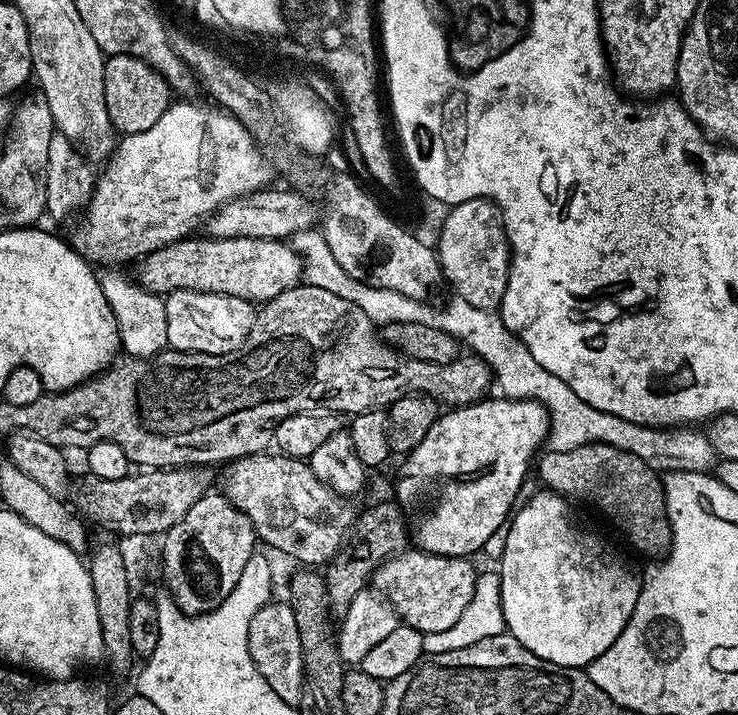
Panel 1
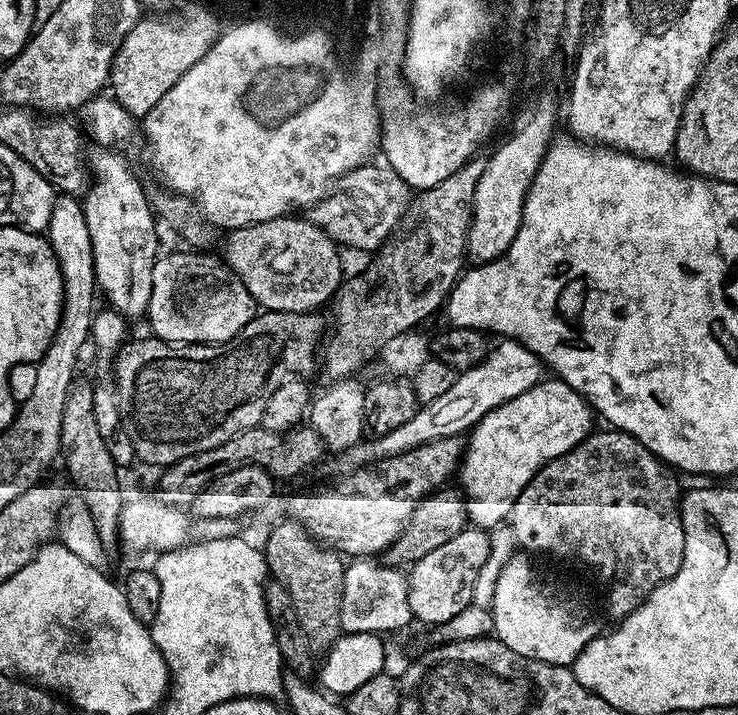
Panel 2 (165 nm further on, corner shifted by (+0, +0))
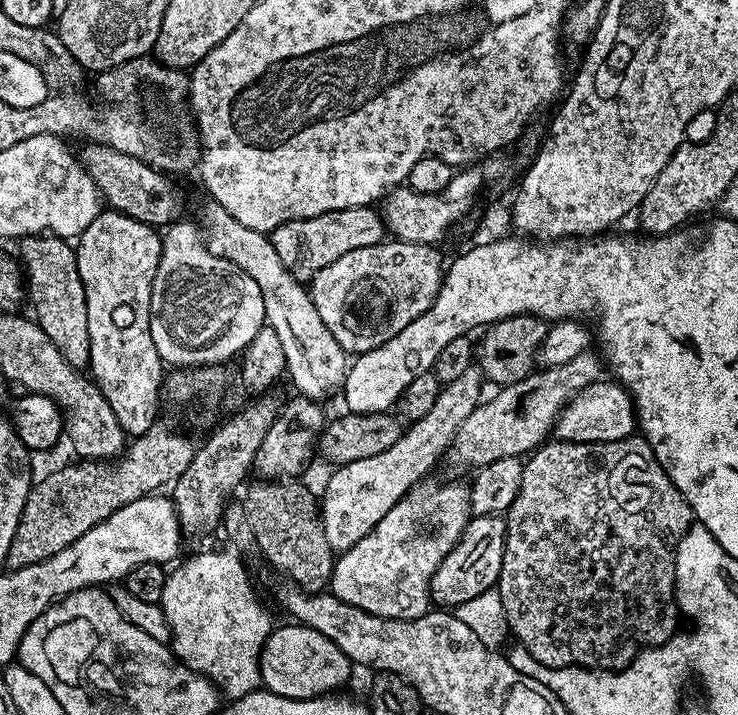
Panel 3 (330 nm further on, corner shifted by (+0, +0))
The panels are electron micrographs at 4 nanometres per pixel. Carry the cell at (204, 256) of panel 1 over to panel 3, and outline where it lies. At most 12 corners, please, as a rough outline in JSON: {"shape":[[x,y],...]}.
{"shape":[[372,206],[298,218],[270,233],[286,270],[311,282],[342,254],[381,243]]}

